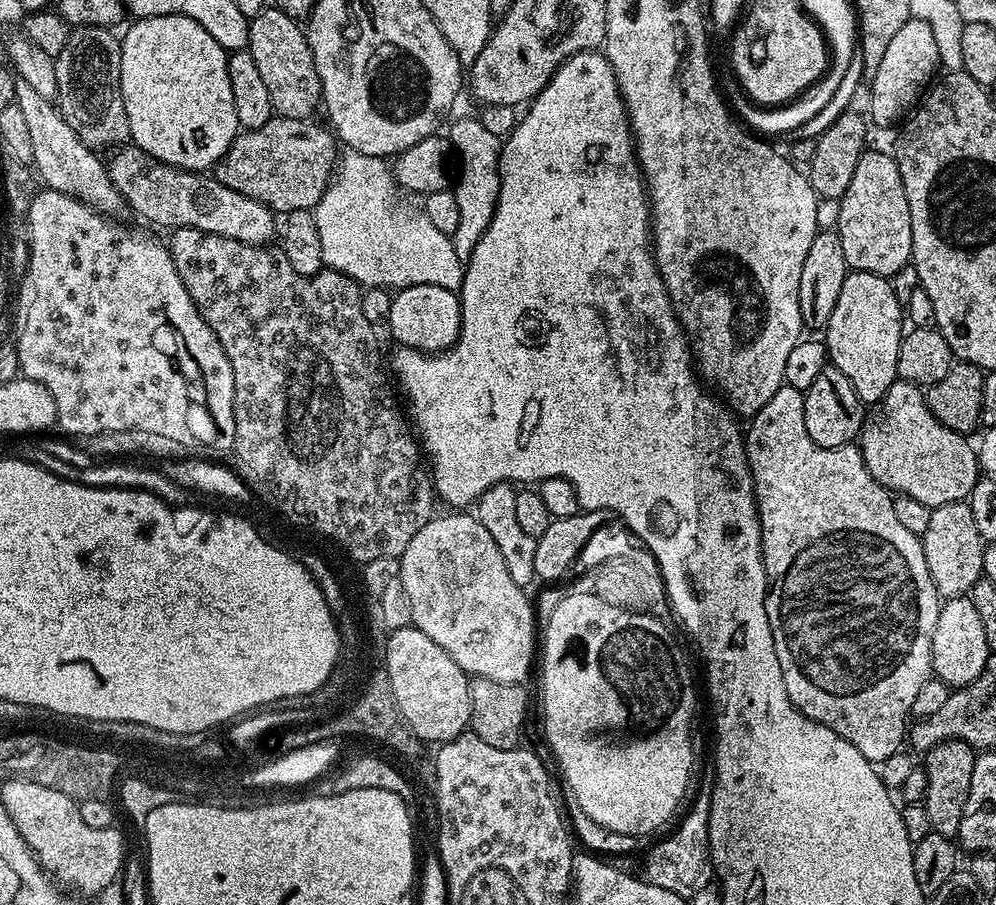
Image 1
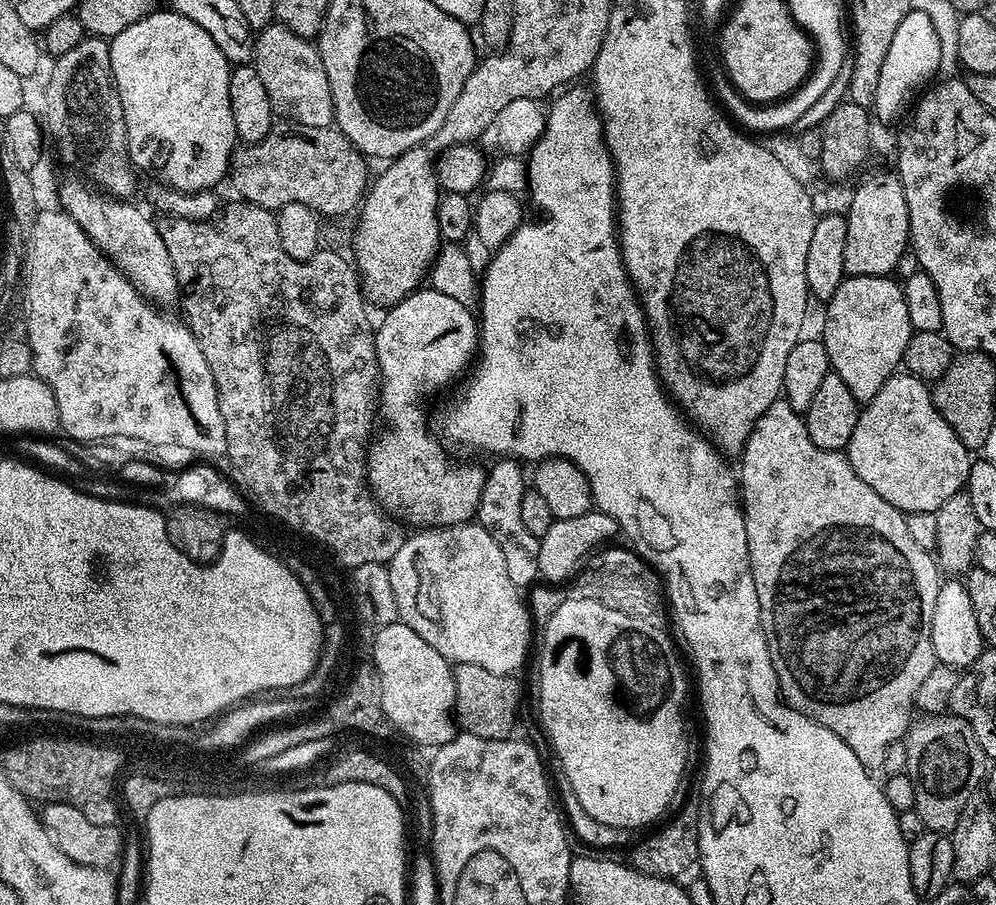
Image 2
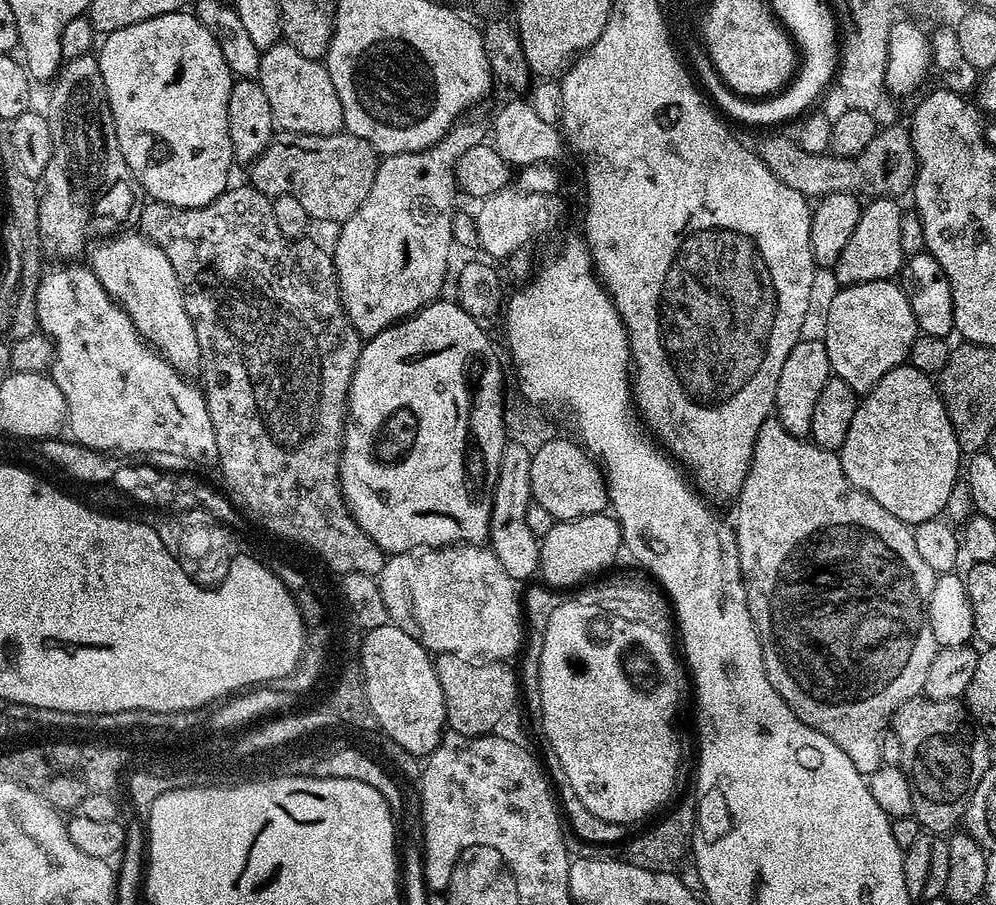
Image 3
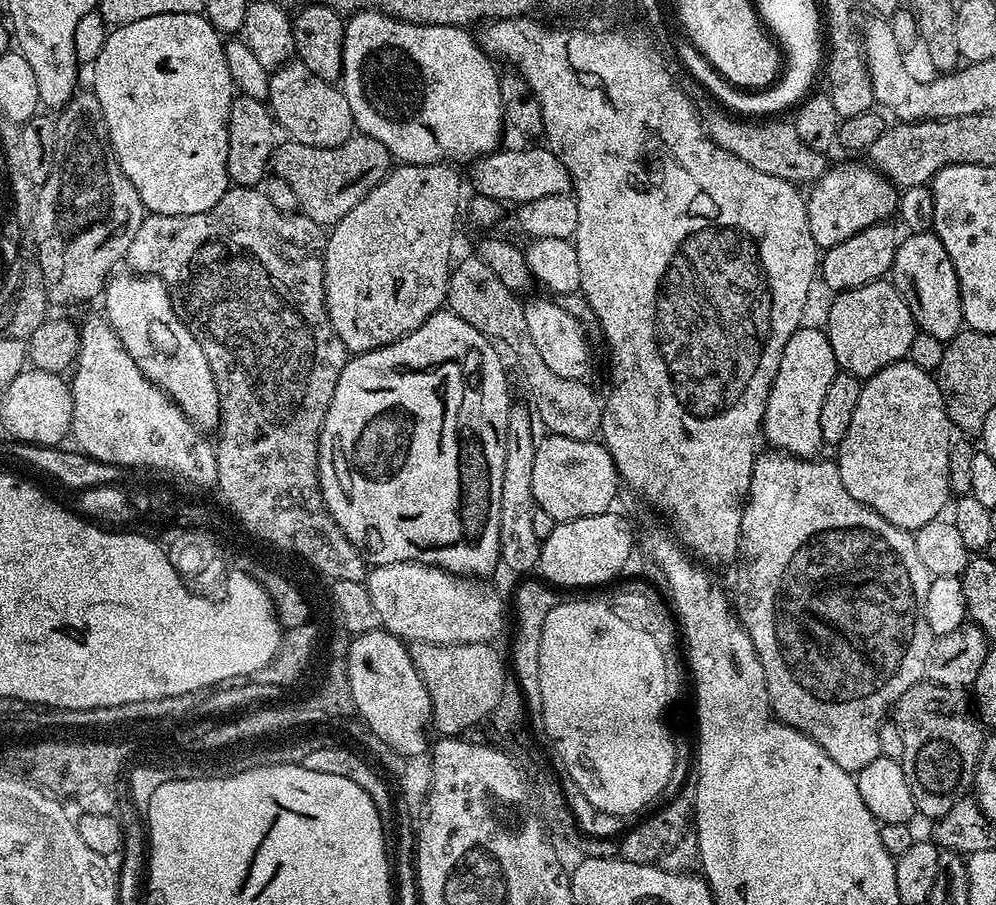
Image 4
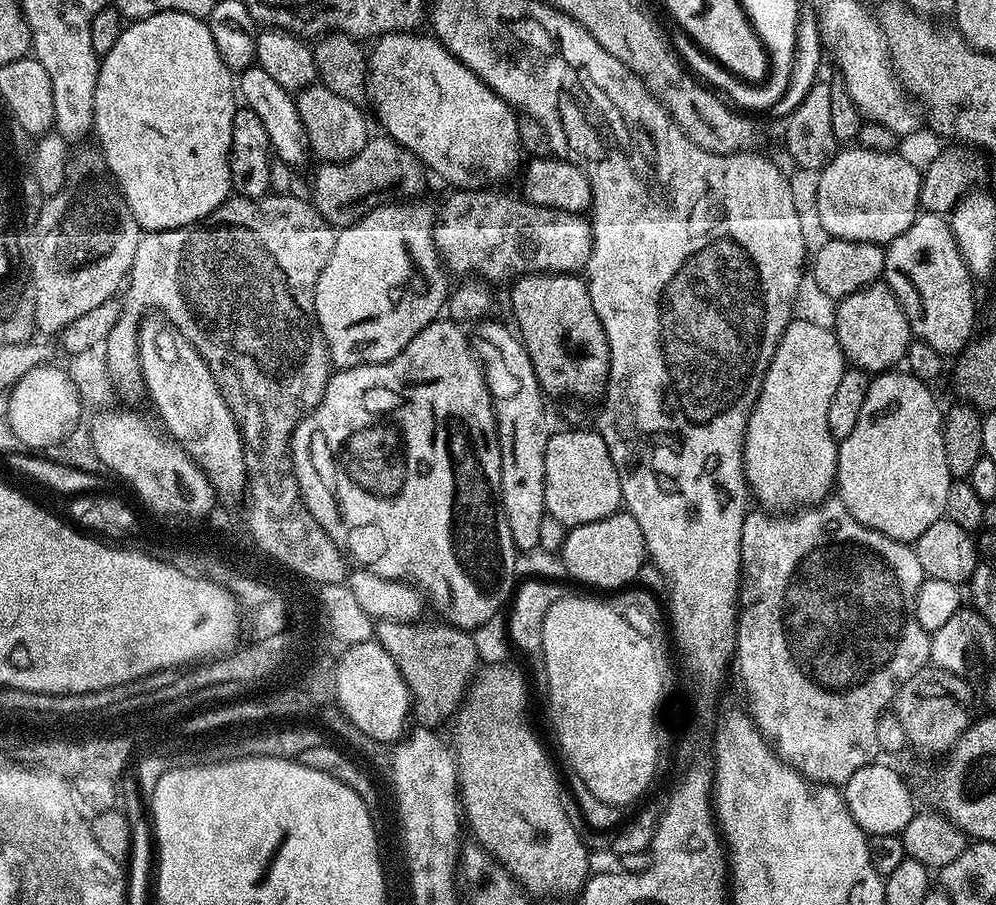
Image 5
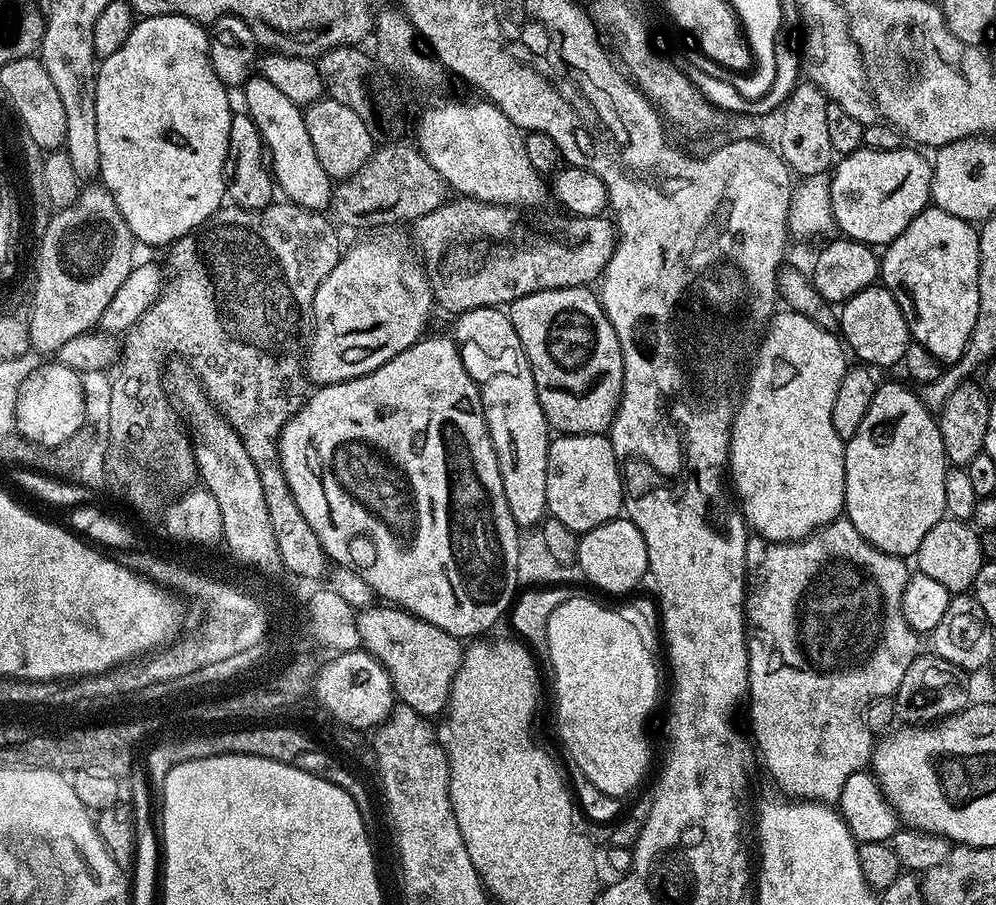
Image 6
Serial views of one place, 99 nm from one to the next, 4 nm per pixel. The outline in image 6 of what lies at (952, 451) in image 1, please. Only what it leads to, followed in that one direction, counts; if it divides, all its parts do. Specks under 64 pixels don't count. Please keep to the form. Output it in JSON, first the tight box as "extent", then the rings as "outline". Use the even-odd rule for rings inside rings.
{"extent":[844,383,949,558],"outline":[[[881,383],[874,394],[874,402],[870,402],[870,410],[866,410],[866,418],[862,418],[862,426],[858,426],[858,434],[847,440],[844,446],[844,512],[846,519],[878,550],[882,550],[887,556],[901,558],[915,557],[918,546],[922,546],[922,538],[934,530],[939,520],[945,519],[946,513],[946,474],[949,470],[948,458],[944,454],[944,439],[937,424],[937,417],[926,406],[922,406],[919,395],[915,391],[910,392],[900,384]]]}

